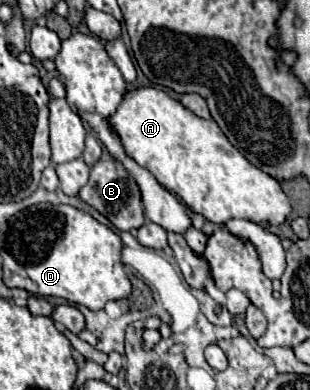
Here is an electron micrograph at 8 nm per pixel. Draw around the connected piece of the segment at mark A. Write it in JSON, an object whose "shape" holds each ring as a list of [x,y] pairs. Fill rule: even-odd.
{"shape":[[[137,87],[129,89],[117,107],[117,111],[109,117],[109,125],[113,133],[119,137],[125,153],[141,167],[153,173],[153,177],[171,193],[181,197],[181,201],[195,213],[201,213],[207,221],[213,223],[225,223],[231,217],[263,223],[269,221],[273,225],[279,225],[287,219],[291,213],[289,199],[281,191],[279,181],[275,181],[271,175],[265,175],[261,169],[253,167],[223,135],[223,131],[217,127],[213,119],[197,119],[193,111],[187,107],[181,107],[181,103],[173,97],[169,97],[165,91],[155,87]]]}

